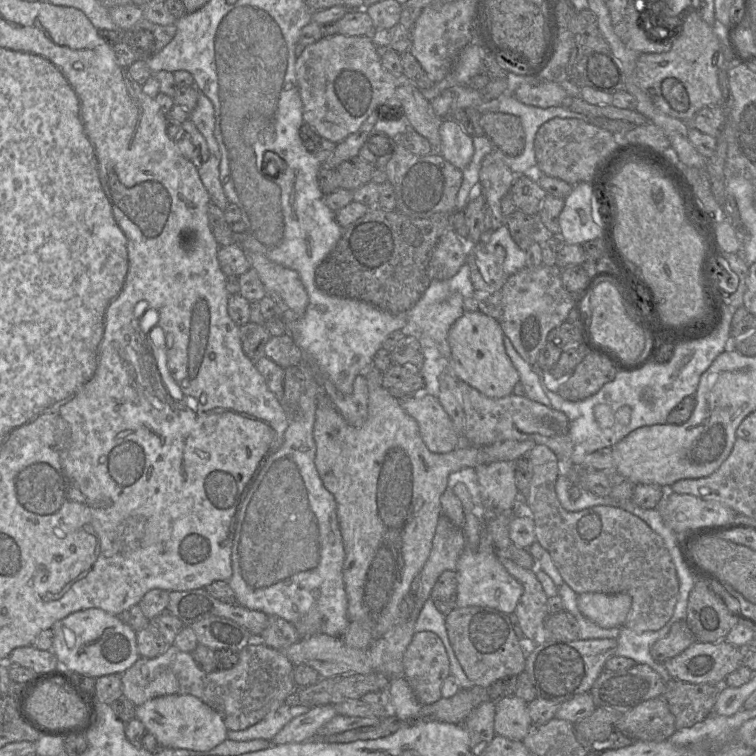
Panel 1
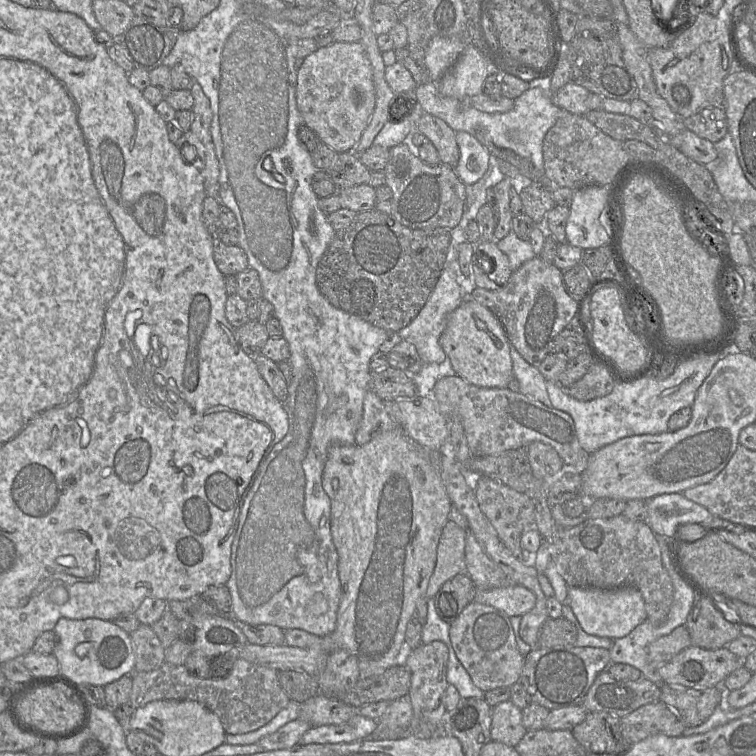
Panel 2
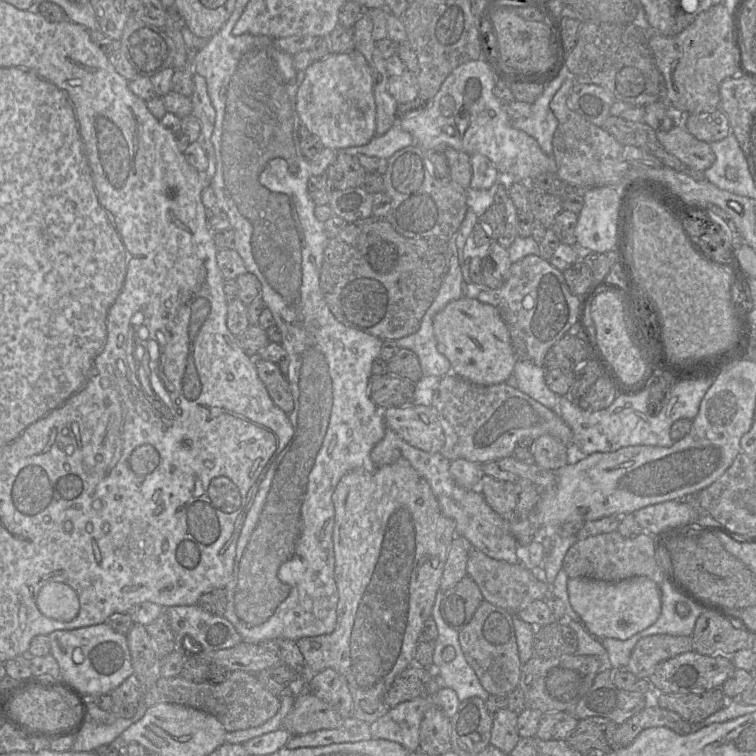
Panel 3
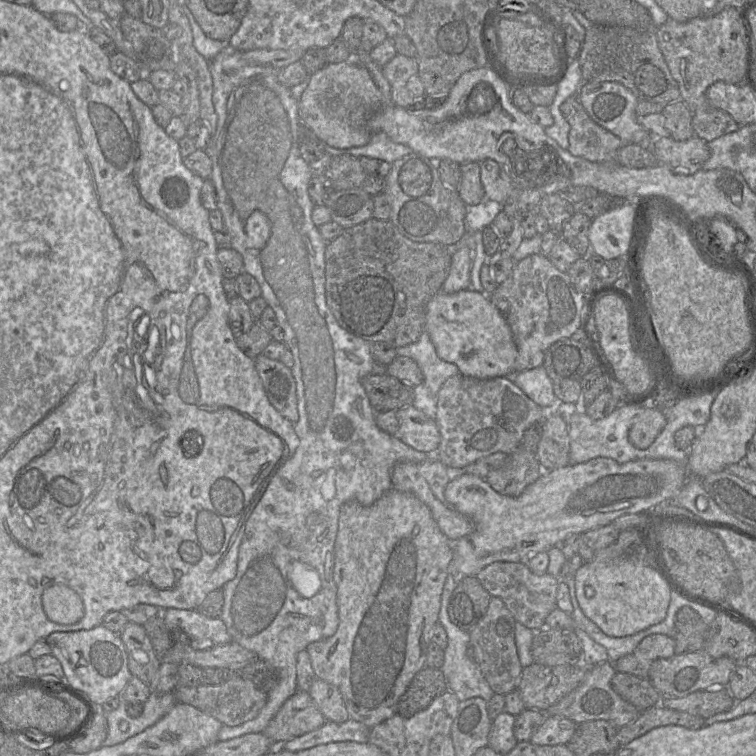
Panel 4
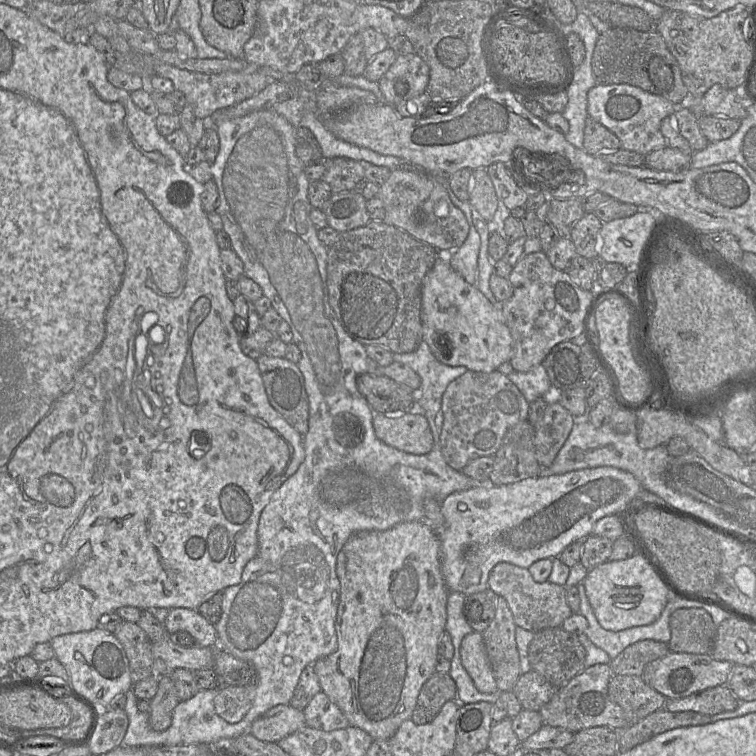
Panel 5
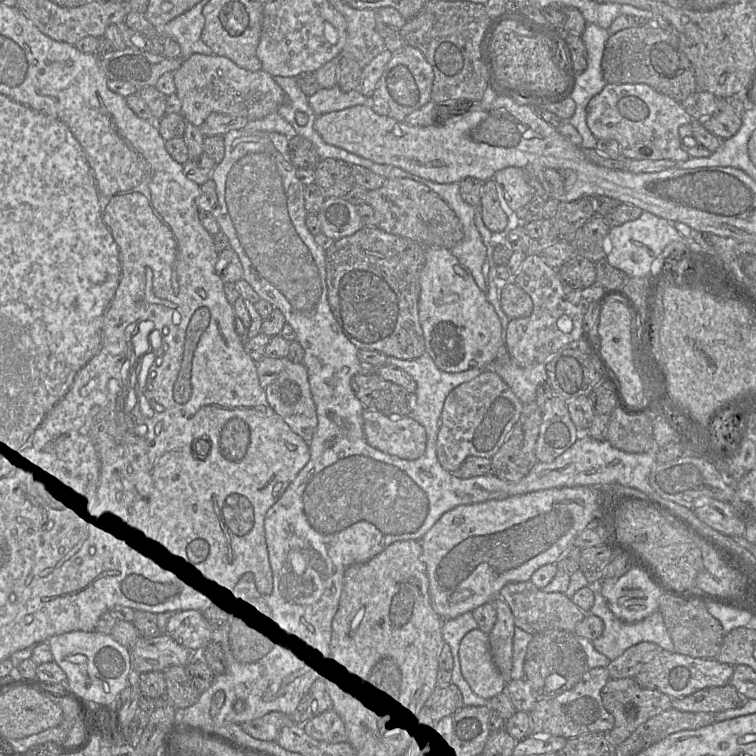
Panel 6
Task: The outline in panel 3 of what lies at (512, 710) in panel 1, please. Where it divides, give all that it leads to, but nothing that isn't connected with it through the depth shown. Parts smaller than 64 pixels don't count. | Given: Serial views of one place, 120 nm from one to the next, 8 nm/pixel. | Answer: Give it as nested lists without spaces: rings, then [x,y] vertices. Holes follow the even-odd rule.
[[[508,707],[493,715],[490,744],[509,755],[520,740],[517,732],[518,715]]]

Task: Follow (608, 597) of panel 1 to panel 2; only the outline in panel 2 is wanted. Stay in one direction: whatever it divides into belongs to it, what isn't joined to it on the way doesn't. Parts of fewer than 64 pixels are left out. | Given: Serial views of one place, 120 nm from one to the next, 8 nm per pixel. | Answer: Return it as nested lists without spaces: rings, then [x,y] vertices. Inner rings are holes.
[[[631,586],[616,589],[569,587],[564,603],[571,607],[583,630],[594,636],[615,640],[627,636],[635,627],[647,621],[642,594],[637,588]]]

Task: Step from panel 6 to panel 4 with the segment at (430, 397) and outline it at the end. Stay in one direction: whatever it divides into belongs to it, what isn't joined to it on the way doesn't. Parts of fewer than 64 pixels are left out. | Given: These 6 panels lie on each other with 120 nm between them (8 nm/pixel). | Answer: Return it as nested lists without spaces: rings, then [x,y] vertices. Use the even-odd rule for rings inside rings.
[[[426,330],[422,332],[416,342],[395,348],[395,351],[397,356],[410,357],[418,364],[424,377],[423,384],[435,397],[443,383],[459,373],[459,369],[454,363],[439,358]]]

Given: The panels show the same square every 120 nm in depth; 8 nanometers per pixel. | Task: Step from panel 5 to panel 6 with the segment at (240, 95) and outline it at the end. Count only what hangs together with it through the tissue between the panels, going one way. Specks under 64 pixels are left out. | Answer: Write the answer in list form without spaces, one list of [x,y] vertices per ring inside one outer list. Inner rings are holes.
[[[193,54],[174,72],[176,95],[182,103],[181,116],[200,127],[211,113],[239,116],[249,121],[260,120],[286,102],[286,95],[274,77],[264,70],[249,71],[229,58]]]

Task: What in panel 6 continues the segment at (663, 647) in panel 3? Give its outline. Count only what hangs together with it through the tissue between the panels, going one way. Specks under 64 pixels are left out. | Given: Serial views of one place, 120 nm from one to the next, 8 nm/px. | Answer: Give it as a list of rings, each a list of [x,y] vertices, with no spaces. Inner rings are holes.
[[[652,642],[631,646],[607,666],[612,679],[634,678],[641,667],[663,649]]]

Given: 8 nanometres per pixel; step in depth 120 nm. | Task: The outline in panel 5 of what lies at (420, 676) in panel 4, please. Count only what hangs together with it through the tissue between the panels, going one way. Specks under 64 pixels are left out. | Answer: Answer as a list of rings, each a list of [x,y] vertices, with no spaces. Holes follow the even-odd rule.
[[[434,673],[422,686],[415,709],[411,715],[417,725],[431,722],[442,706],[449,700],[456,700],[457,686],[449,673]]]

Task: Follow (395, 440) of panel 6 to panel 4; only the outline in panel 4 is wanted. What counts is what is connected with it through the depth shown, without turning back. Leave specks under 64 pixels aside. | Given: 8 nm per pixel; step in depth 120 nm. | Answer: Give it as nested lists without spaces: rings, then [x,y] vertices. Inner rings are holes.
[[[413,405],[376,412],[375,420],[380,429],[417,451],[435,454],[439,448],[441,435],[436,421]]]

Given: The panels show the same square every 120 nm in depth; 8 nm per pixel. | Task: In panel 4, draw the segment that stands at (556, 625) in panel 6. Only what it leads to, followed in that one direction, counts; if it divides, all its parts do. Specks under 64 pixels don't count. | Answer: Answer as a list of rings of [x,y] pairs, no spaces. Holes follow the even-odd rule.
[[[495,561],[479,571],[476,577],[491,596],[504,602],[517,622],[533,631],[544,628],[547,616],[557,608],[558,577],[547,572],[535,574],[526,562]]]

